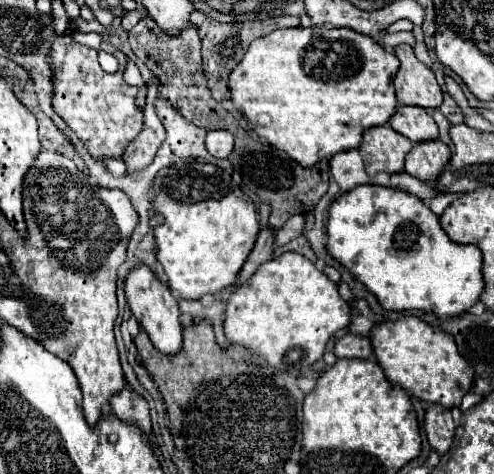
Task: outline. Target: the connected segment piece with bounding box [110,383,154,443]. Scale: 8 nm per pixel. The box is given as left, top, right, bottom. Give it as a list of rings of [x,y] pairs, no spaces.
[[[126,383],[124,389],[120,393],[114,393],[110,399],[110,407],[112,411],[122,419],[122,421],[132,421],[136,423],[146,439],[152,443],[152,423],[150,423],[150,413],[148,413],[148,403],[144,397],[140,397],[134,389],[130,389],[130,385]]]

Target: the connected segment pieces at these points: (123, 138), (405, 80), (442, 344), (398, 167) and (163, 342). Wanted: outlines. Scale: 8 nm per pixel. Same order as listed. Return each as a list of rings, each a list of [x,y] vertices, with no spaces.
[[[56,35],[50,55],[54,65],[54,109],[78,133],[96,159],[122,157],[126,145],[142,131],[144,123],[144,113],[134,103],[138,89],[124,83],[122,77],[128,57],[110,43],[102,43],[102,51],[118,59],[118,73],[104,73],[98,63],[98,49],[80,45],[70,35]]]
[[[398,45],[394,51],[400,59],[400,71],[394,77],[396,97],[402,105],[416,105],[424,109],[438,109],[444,93],[432,69],[416,59],[410,45]]]
[[[402,317],[398,321],[376,325],[370,337],[374,355],[394,385],[404,387],[408,393],[422,401],[440,403],[446,409],[460,407],[462,397],[472,387],[472,367],[458,353],[450,333],[438,327],[430,327],[418,317]]]
[[[380,125],[364,131],[362,145],[358,147],[366,173],[372,177],[376,173],[400,173],[404,171],[404,159],[414,143],[404,135],[396,133],[390,125]]]
[[[136,265],[126,277],[126,299],[130,303],[132,313],[136,315],[140,327],[148,333],[154,347],[162,353],[176,353],[182,345],[182,325],[180,325],[180,311],[178,301],[172,295],[170,287],[164,285],[150,267]]]

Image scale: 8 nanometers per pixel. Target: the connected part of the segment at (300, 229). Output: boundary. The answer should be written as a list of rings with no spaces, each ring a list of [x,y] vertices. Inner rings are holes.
[[[292,215],[286,223],[284,223],[284,227],[276,231],[274,243],[275,245],[284,245],[284,243],[288,243],[288,241],[292,241],[294,237],[298,237],[298,235],[302,235],[304,233],[304,215]]]

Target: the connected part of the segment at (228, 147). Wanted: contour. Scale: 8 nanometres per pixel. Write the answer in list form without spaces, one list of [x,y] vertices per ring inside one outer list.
[[[216,129],[216,131],[208,131],[206,135],[206,149],[210,151],[210,155],[224,159],[232,153],[234,147],[234,137],[230,131],[224,129]]]

